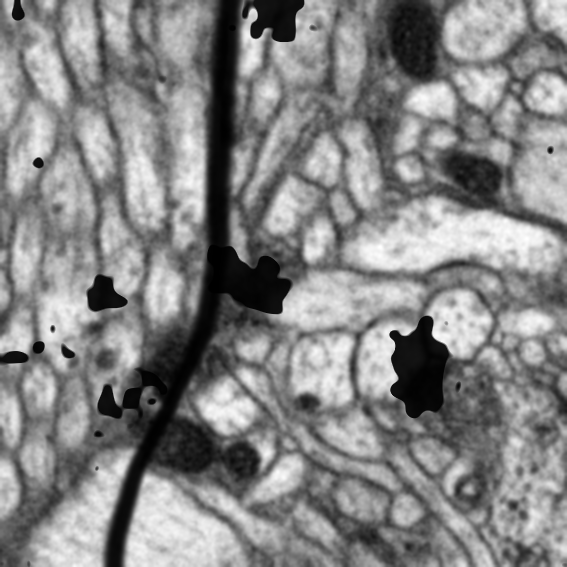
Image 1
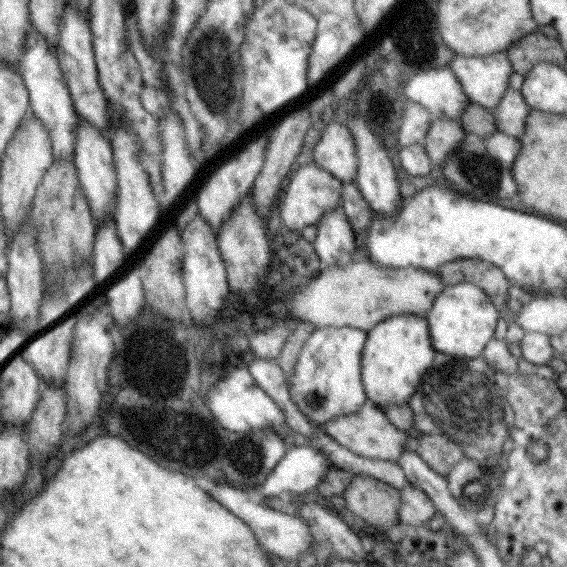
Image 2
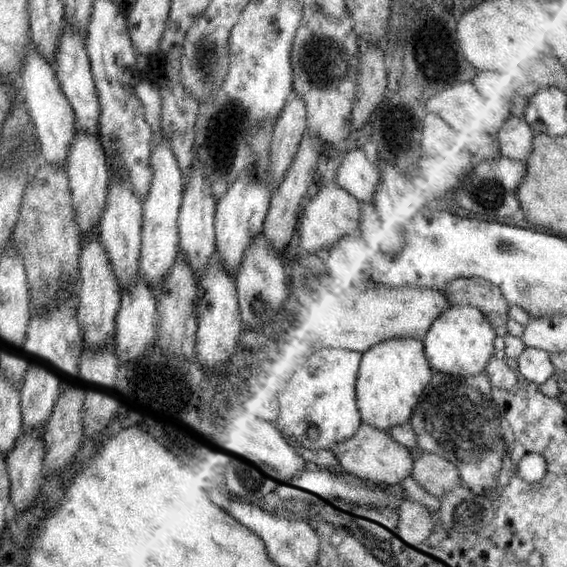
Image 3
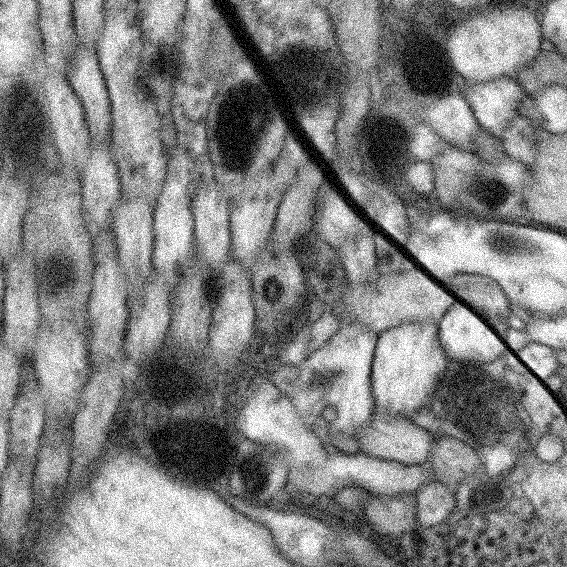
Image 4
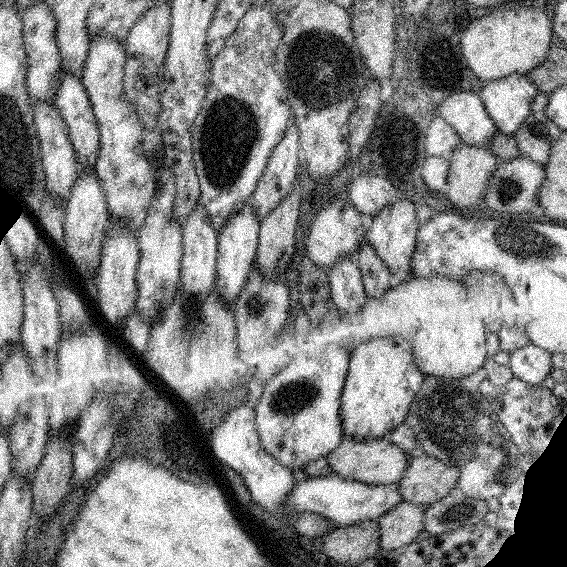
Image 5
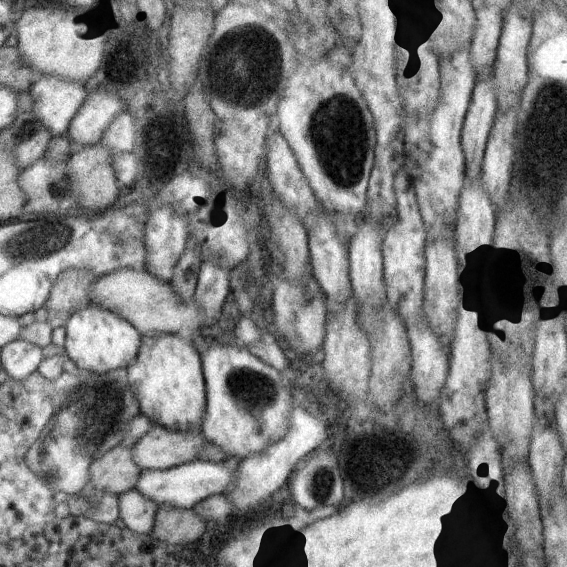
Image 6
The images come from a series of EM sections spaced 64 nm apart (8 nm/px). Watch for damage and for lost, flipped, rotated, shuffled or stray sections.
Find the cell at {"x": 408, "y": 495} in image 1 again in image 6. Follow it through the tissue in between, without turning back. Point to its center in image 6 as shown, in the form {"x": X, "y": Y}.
{"x": 139, "y": 516}

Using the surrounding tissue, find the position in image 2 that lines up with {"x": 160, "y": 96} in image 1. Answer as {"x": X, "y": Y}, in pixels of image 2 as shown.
{"x": 145, "y": 103}

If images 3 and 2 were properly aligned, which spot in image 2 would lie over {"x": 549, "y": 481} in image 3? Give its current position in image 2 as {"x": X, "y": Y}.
{"x": 554, "y": 465}

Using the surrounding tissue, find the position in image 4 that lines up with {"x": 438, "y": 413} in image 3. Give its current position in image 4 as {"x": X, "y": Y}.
{"x": 453, "y": 397}

